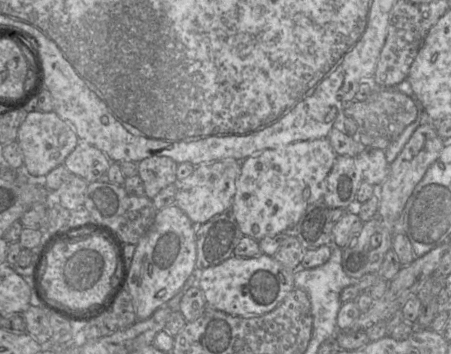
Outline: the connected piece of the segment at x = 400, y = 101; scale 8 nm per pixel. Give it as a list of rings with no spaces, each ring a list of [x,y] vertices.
[[[373,91],[363,101],[348,102],[343,113],[353,118],[358,125],[354,136],[363,146],[385,150],[417,116],[413,99],[403,92]]]

